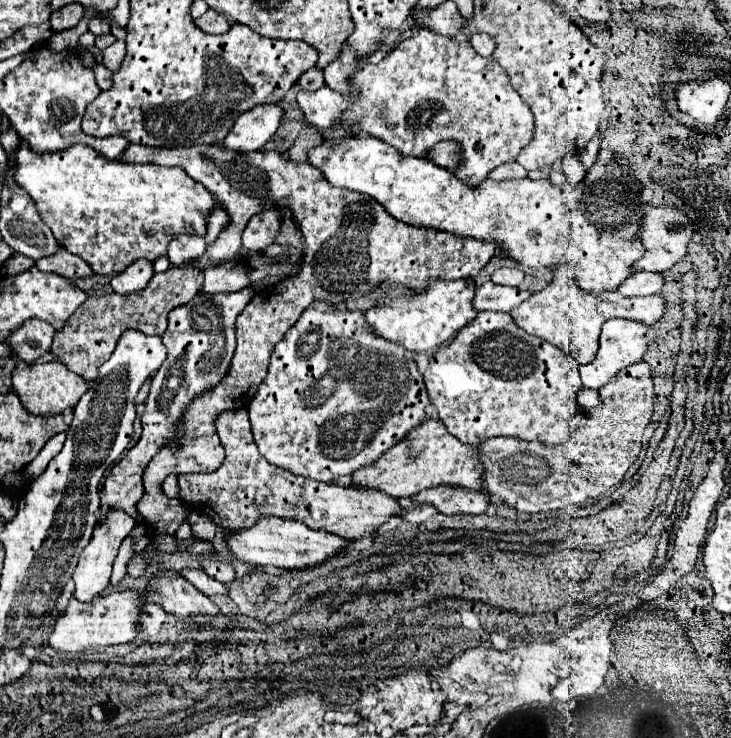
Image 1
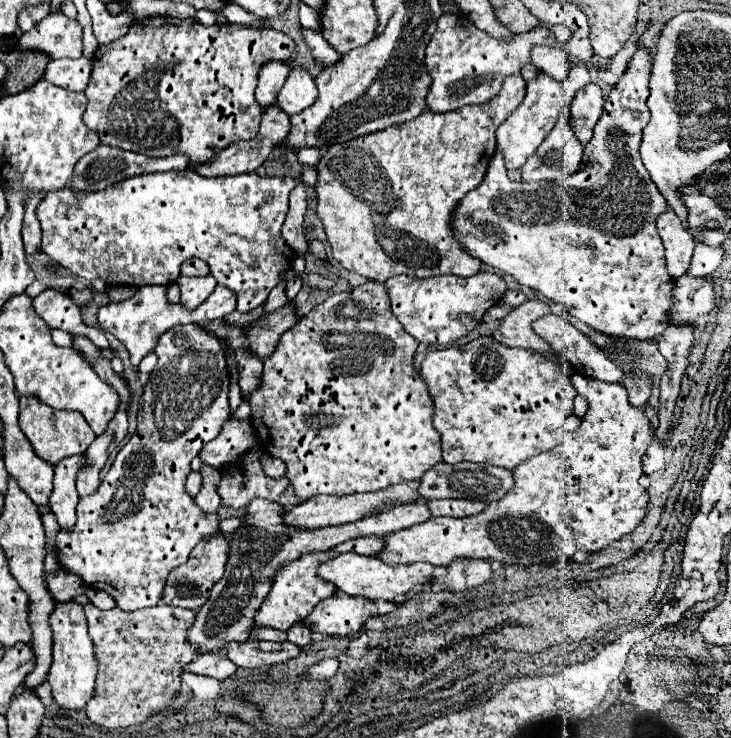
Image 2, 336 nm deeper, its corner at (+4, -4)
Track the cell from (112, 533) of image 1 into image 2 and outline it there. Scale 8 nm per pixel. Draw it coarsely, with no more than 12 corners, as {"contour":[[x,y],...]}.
{"contour":[[83,606],[51,612],[49,684],[65,710],[81,710],[97,676]]}

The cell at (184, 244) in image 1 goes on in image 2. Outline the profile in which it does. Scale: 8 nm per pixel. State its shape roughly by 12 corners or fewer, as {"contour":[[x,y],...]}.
{"contour":[[179,276],[181,304],[197,308],[217,282],[207,276]]}

